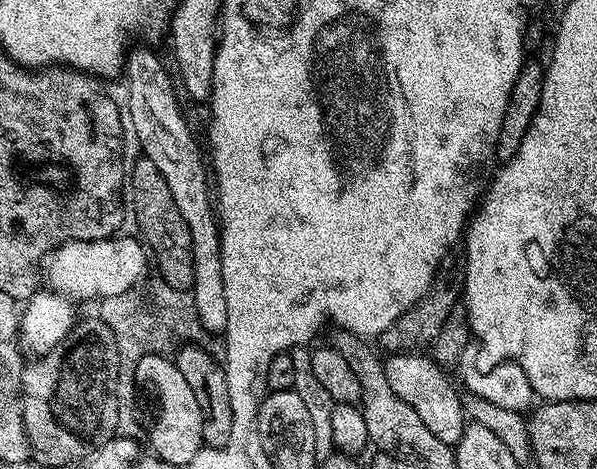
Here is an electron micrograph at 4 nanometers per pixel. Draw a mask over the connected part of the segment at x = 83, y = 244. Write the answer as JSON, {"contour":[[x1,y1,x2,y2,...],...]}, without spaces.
{"contour":[[74,237,59,242,44,263,44,279,50,282,49,290,71,301,111,299,133,291,143,280,146,263,148,267,148,252,137,238,134,239,116,237,113,243,105,243,102,237]]}

